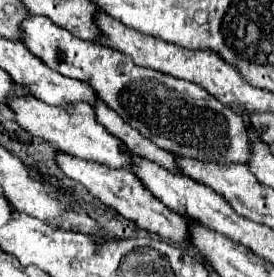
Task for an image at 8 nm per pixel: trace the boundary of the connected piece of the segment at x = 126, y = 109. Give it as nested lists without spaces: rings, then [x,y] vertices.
[[[30,16],[20,28],[24,32],[22,42],[34,56],[68,78],[88,82],[102,102],[158,148],[186,154],[186,158],[200,158],[202,162],[226,162],[228,166],[230,162],[250,162],[250,136],[246,134],[244,116],[222,106],[222,102],[206,94],[202,86],[158,70],[146,70],[114,48],[74,38],[68,30],[54,26],[50,18]]]

